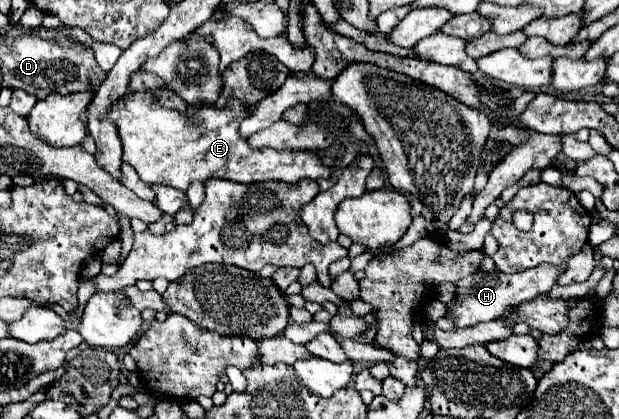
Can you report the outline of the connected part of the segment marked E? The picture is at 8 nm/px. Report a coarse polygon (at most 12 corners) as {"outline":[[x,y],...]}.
{"outline":[[150,92],[112,104],[122,160],[146,184],[330,176],[314,152],[252,150],[248,108],[192,104]]}

